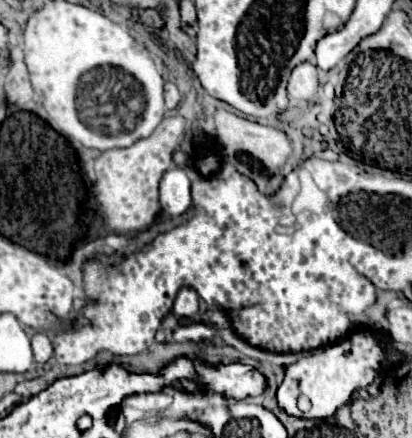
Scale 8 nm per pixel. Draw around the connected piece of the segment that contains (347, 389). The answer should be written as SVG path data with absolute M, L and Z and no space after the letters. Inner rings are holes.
M358 329L348 339L316 349L312 355L292 363L284 371L284 379L278 385L276 401L282 411L298 419L328 419L332 417L342 405L346 405L356 389L368 387L382 363L382 349L378 345L378 335ZM306 395L312 403L308 413L298 409L298 397Z

